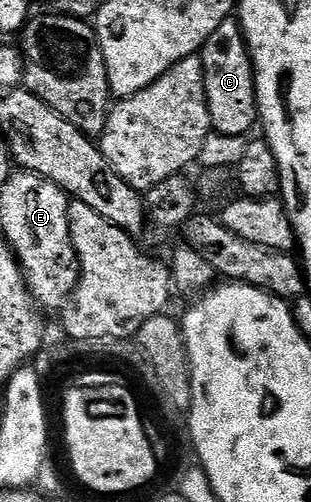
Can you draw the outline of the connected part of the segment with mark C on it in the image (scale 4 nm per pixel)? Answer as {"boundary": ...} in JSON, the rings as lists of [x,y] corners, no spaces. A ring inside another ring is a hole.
{"boundary":[[[234,17],[226,18],[221,28],[217,28],[217,32],[213,32],[209,40],[205,40],[201,57],[203,59],[203,87],[207,97],[212,131],[231,137],[250,135],[249,132],[254,126],[256,129],[259,116],[259,105],[255,95],[255,70],[251,66],[251,53],[247,51],[247,41],[243,39],[243,29],[239,27]]]}

